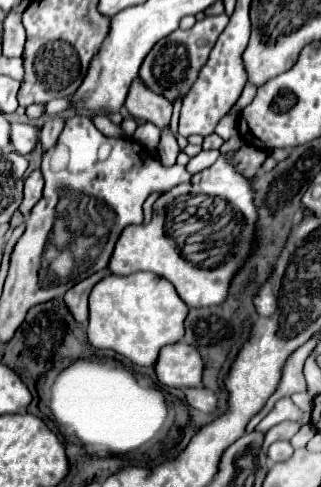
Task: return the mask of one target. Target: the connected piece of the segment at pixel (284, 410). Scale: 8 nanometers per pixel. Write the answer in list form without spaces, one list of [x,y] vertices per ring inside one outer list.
[[[290,398],[278,400],[274,410],[256,426],[256,432],[266,432],[268,428],[272,428],[274,424],[280,424],[284,420],[298,420],[298,422],[304,420],[304,412],[298,406],[294,406]]]

